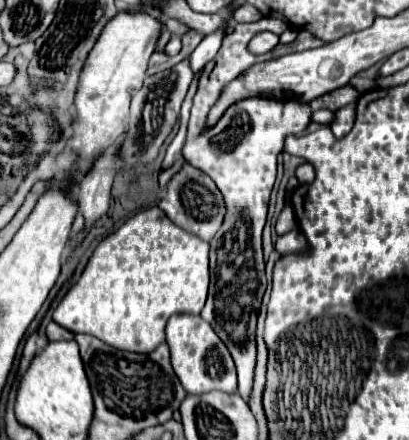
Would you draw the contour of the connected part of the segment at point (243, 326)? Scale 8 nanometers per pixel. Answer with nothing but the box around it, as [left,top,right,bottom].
[184,18,376,400]

